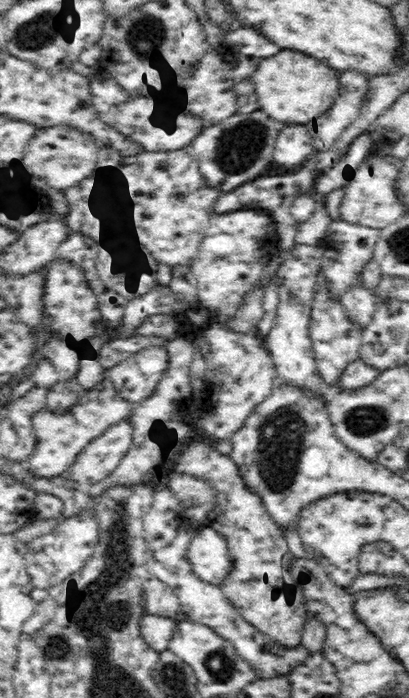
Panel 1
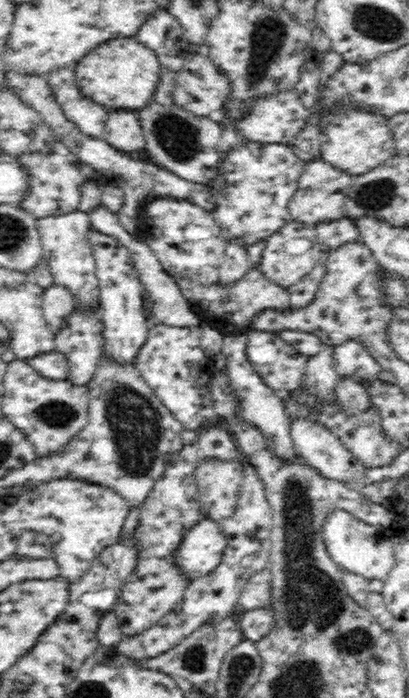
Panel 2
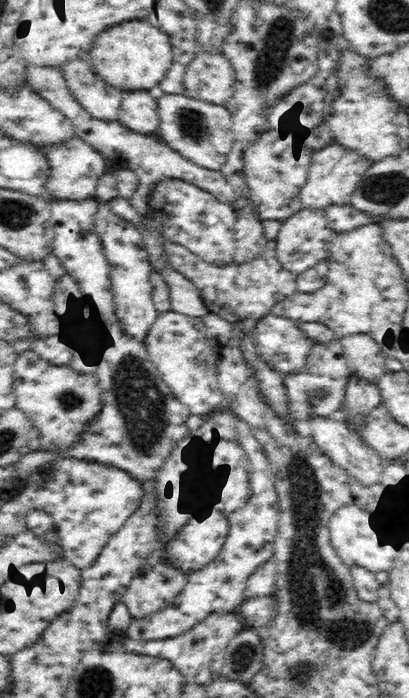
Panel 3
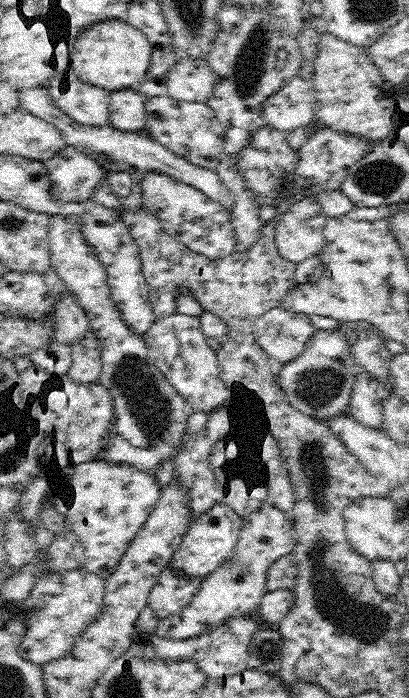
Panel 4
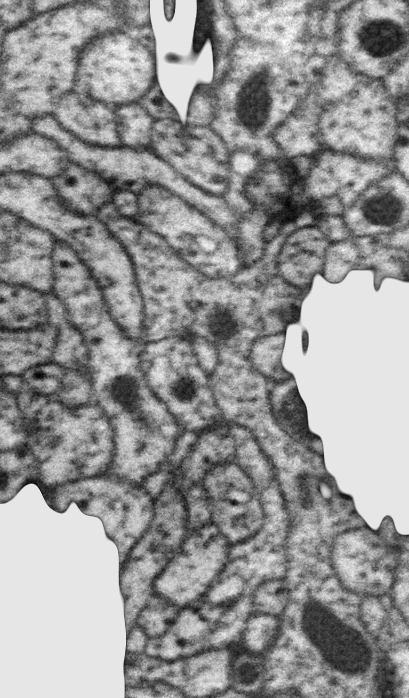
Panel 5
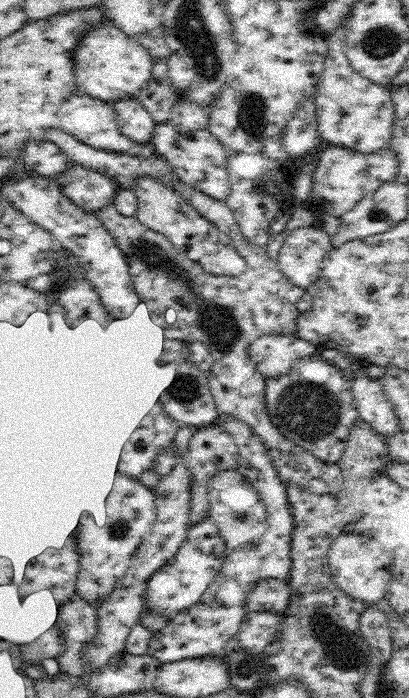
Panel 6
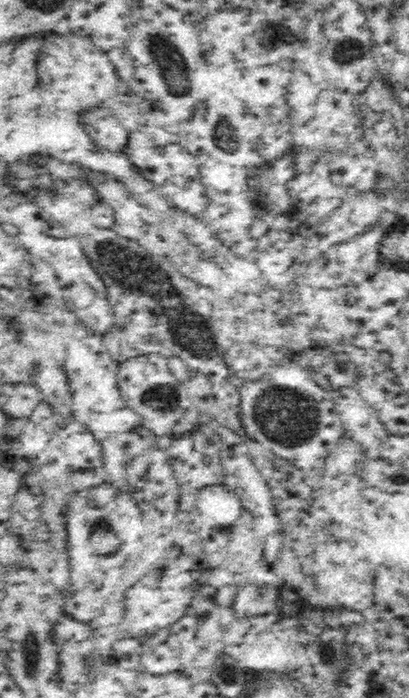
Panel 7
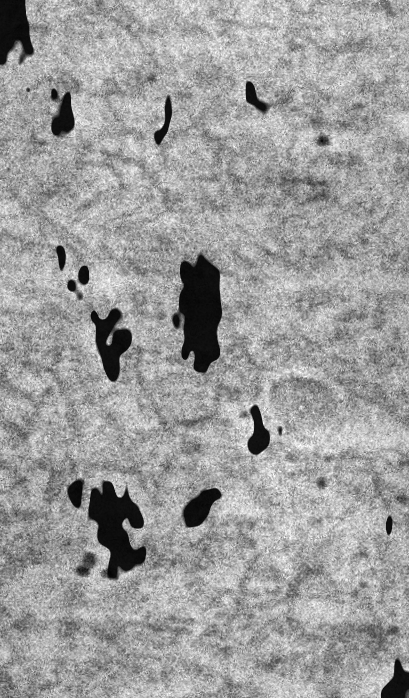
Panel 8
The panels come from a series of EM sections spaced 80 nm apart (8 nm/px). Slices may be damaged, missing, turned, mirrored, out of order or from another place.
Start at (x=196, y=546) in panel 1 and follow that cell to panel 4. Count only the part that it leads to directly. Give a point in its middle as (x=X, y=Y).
(x=210, y=539)

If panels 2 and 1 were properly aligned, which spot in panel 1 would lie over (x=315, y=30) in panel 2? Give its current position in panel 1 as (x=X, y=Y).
(x=100, y=40)

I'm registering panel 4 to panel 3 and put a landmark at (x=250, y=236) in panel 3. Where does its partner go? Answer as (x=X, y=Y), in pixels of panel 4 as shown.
(x=247, y=231)

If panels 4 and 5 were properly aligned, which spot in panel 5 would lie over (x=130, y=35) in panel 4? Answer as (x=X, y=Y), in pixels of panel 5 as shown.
(x=139, y=54)

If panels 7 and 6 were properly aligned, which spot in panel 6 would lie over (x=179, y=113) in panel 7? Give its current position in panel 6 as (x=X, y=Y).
(x=207, y=102)

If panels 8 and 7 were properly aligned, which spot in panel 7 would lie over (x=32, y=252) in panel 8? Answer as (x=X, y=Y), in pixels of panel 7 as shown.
(x=9, y=269)

